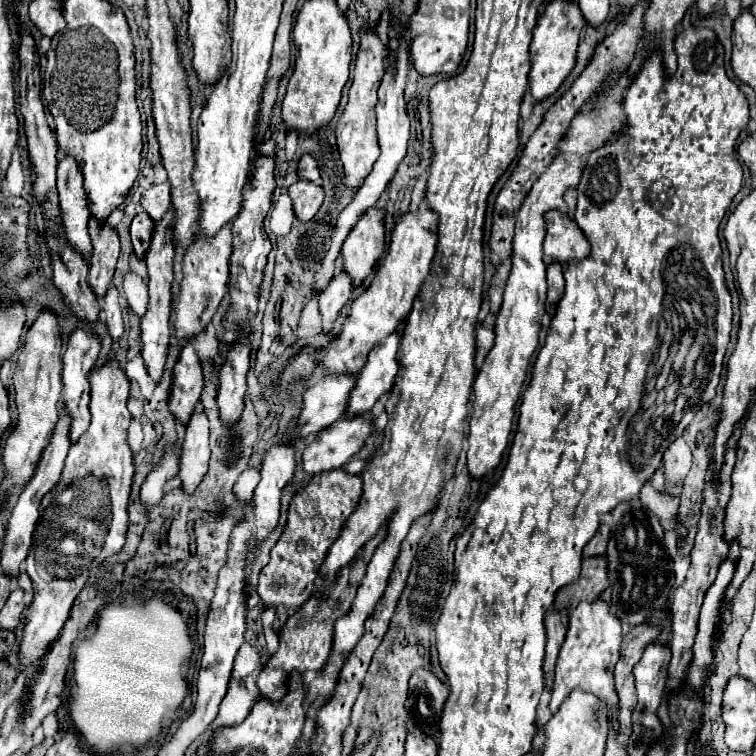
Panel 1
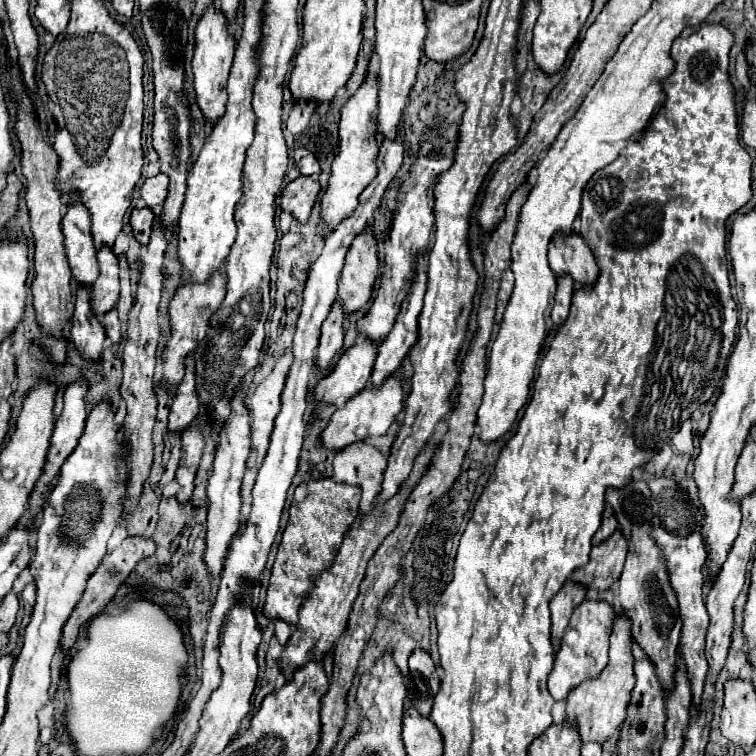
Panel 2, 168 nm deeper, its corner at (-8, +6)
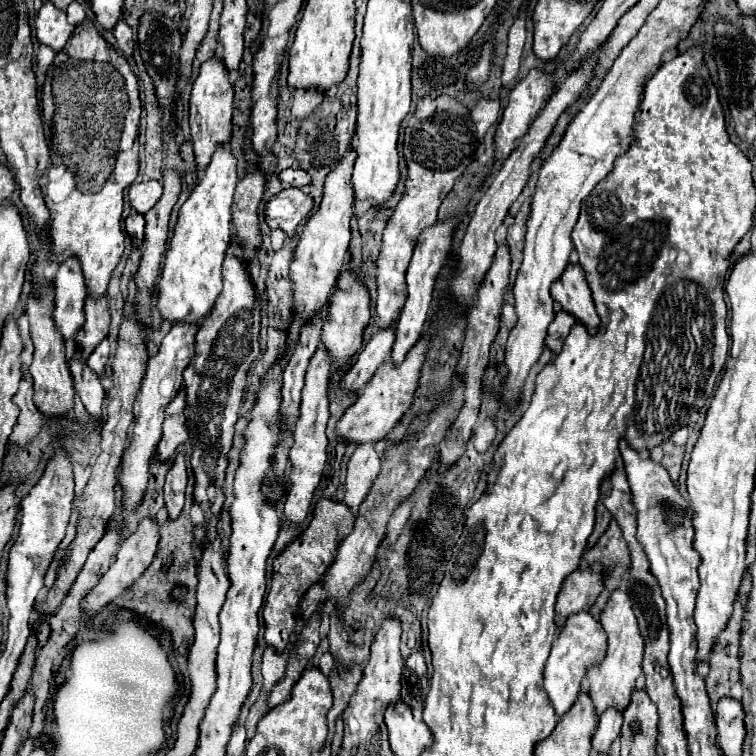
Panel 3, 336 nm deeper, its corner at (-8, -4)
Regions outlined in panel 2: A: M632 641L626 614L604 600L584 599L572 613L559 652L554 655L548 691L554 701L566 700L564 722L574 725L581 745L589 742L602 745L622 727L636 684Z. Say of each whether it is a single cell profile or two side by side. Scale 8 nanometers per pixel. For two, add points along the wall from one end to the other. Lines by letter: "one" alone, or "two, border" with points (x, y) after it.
A: two, border (618, 611), (608, 638), (607, 663), (597, 677), (583, 680), (565, 699)

